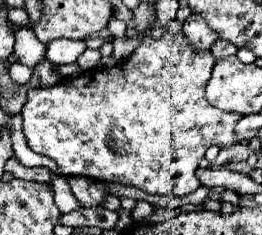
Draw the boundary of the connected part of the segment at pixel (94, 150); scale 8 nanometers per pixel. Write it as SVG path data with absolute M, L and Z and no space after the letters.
M165 32L161 40L153 40L151 36L147 34L137 34L137 38L141 40L141 44L137 46L137 50L131 54L131 58L123 64L117 64L109 70L97 70L97 72L83 72L81 76L73 78L73 80L63 80L61 84L57 86L49 86L49 88L29 88L27 92L27 102L23 106L23 130L25 130L25 138L27 138L27 144L33 152L37 154L43 154L51 160L55 160L55 164L59 166L61 174L65 176L87 176L87 178L93 178L93 180L117 180L121 184L133 184L133 186L139 186L143 188L145 192L151 192L151 194L165 194L165 196L183 196L183 194L189 194L193 190L199 188L199 180L195 178L195 170L199 166L199 162L203 160L205 152L209 146L217 144L219 148L223 146L231 146L235 144L237 140L233 138L233 126L235 122L241 118L241 114L237 112L223 112L219 108L213 108L207 100L205 100L205 88L206 84L211 77L213 69L213 56L211 52L195 52L191 50L189 42L185 40L183 32L177 32L177 34L169 34Z

